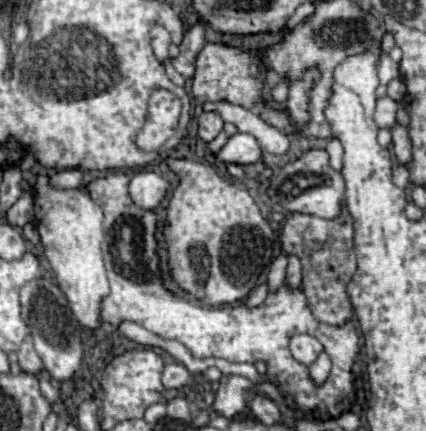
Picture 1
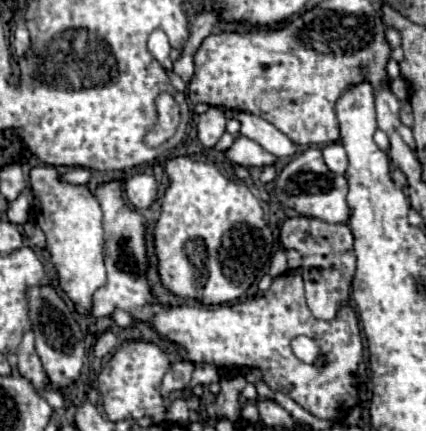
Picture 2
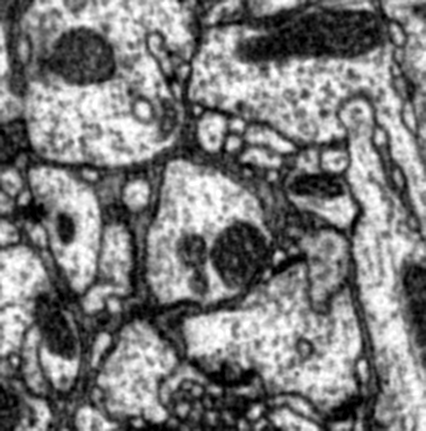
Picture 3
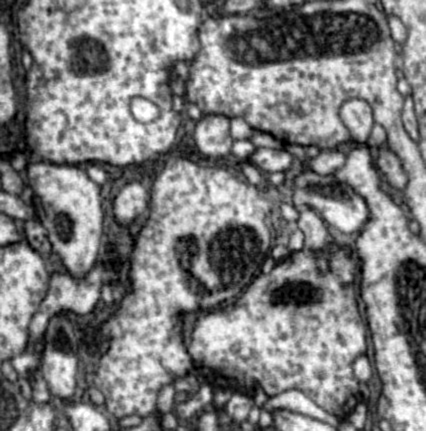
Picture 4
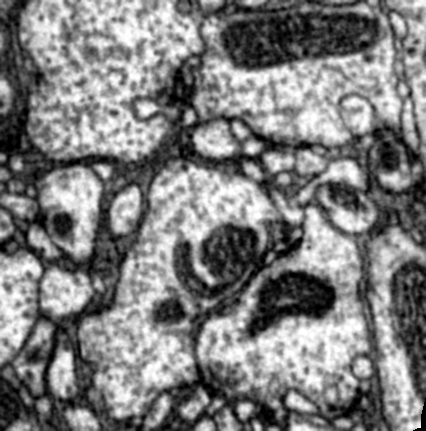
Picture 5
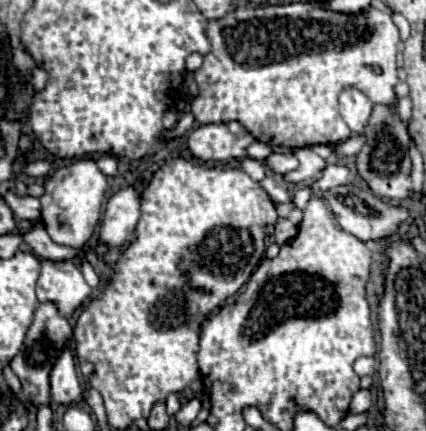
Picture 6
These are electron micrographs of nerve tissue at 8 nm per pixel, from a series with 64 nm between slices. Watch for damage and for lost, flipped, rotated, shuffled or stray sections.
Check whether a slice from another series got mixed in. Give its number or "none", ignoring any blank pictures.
none

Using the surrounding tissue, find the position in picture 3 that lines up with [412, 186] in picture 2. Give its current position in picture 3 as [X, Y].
[412, 186]

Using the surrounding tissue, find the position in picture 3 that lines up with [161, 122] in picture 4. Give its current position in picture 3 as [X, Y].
[161, 122]

